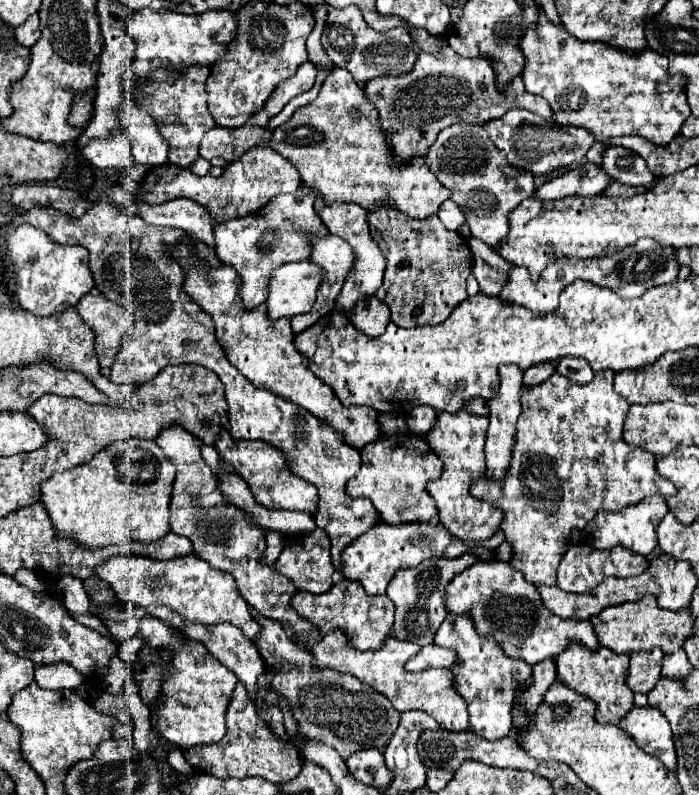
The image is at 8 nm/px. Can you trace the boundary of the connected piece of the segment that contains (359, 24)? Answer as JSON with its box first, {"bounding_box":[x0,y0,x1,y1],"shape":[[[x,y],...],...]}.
{"bounding_box":[322,5,416,85],"shape":[[[328,5],[328,19],[322,33],[322,47],[336,67],[344,67],[352,73],[358,85],[364,85],[374,77],[384,77],[384,75],[394,77],[408,73],[416,61],[412,37],[406,29],[396,27],[386,33],[378,33],[366,25],[360,9],[354,5],[346,9],[334,9]]]}

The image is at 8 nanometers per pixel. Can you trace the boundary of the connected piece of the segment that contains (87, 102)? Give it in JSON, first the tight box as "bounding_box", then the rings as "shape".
{"bounding_box":[68,95,92,127],"shape":[[[82,95],[82,97],[76,97],[74,99],[74,105],[72,105],[72,113],[68,117],[70,125],[74,127],[84,127],[88,123],[92,115],[92,97],[90,95]]]}

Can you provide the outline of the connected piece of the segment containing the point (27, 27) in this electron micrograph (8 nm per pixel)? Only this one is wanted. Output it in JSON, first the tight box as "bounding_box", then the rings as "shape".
{"bounding_box":[14,15,40,47],"shape":[[[30,15],[28,21],[24,21],[20,27],[14,29],[14,37],[20,45],[24,47],[32,47],[38,37],[40,37],[40,29],[38,29],[38,15]]]}

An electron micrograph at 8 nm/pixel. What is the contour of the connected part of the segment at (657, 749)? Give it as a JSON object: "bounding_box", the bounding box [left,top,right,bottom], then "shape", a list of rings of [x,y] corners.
{"bounding_box":[620,705,676,771],"shape":[[[634,705],[630,713],[622,717],[620,729],[626,731],[644,753],[660,759],[670,771],[676,769],[672,731],[666,717],[658,709]]]}

